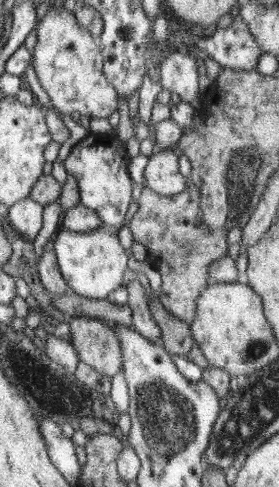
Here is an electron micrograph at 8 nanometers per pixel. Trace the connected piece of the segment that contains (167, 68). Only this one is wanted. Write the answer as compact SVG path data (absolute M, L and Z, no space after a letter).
M174 52L161 64L159 84L164 90L178 95L182 103L192 105L199 95L197 57L193 54Z

